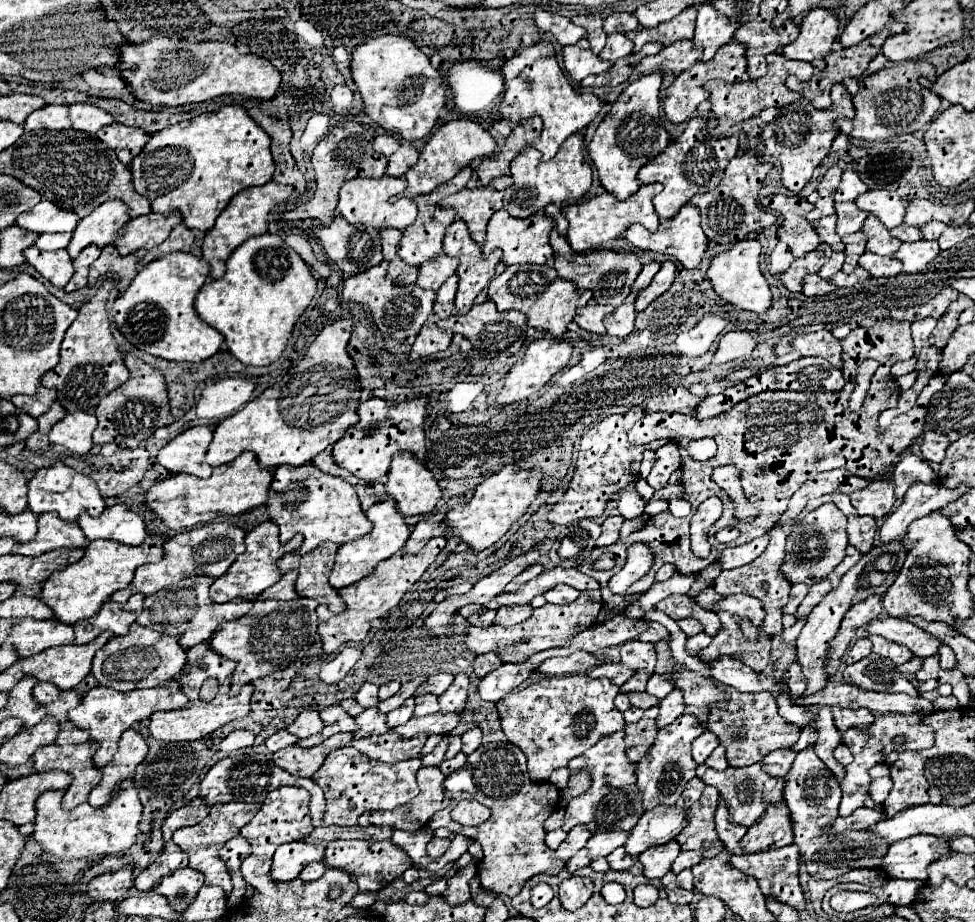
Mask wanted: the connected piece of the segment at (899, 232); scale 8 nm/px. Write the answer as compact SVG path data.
M900 225L898 229L892 229L892 235L900 241L918 241L918 239L922 239L922 229L920 227Z

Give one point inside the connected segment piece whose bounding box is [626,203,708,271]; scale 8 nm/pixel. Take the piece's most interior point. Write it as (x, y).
(682, 237)

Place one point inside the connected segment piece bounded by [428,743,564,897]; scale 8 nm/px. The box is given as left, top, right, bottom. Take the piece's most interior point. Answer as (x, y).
(513, 843)

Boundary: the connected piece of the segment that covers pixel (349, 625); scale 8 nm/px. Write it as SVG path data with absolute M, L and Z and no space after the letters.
M434 537L414 555L398 551L388 561L382 561L374 569L374 573L370 573L368 577L358 581L360 585L350 585L350 587L340 589L338 593L346 603L346 609L342 613L330 613L324 605L320 605L316 611L318 611L318 635L322 637L324 653L332 655L340 649L340 645L344 645L348 641L362 641L370 631L370 623L374 619L380 619L382 615L386 615L392 607L396 607L400 603L402 595L422 577L422 573L436 559L436 555L444 549L444 545L446 545L444 537Z

